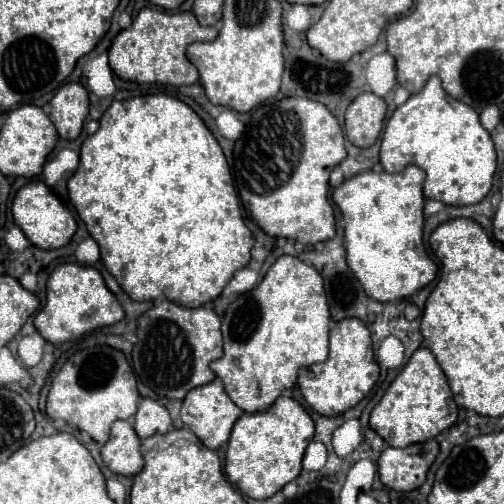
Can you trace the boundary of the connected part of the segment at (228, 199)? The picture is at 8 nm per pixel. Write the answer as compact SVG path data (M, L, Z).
M147 94L115 100L105 110L99 130L81 146L79 168L68 179L67 188L71 205L101 248L105 268L131 300L145 302L163 296L181 306L197 308L215 300L233 272L251 260L249 252L255 240L243 222L223 150L203 120L173 96Z

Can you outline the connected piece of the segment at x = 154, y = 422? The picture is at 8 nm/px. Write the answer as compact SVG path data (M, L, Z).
M143 398L137 408L133 426L139 438L149 438L153 434L169 432L172 429L172 420L165 406L161 406L151 398Z

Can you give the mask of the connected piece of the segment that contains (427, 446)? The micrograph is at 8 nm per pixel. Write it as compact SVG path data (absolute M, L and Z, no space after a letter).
M427 440L409 444L405 448L385 448L379 456L379 478L381 482L397 492L409 492L425 482L429 466L439 454L439 442Z

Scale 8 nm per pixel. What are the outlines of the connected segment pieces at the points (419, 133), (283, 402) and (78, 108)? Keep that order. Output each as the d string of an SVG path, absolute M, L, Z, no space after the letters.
M431 76L425 88L401 104L387 120L381 140L381 164L385 172L401 172L409 164L423 168L427 174L425 198L455 206L477 204L493 186L495 148L489 132L479 122L479 114L459 100L451 104L441 80Z
M279 396L277 402L265 410L265 412L255 412L255 414L243 414L237 424L233 426L231 438L229 438L229 448L225 454L225 474L229 482L239 488L245 496L255 498L255 500L265 500L279 492L287 482L295 480L301 472L301 460L307 444L313 440L315 434L315 424L311 416L305 412L305 408L287 396Z
M77 82L61 86L61 90L51 100L49 118L51 120L55 118L53 124L59 136L65 140L75 140L81 134L87 114L89 114L89 94Z

